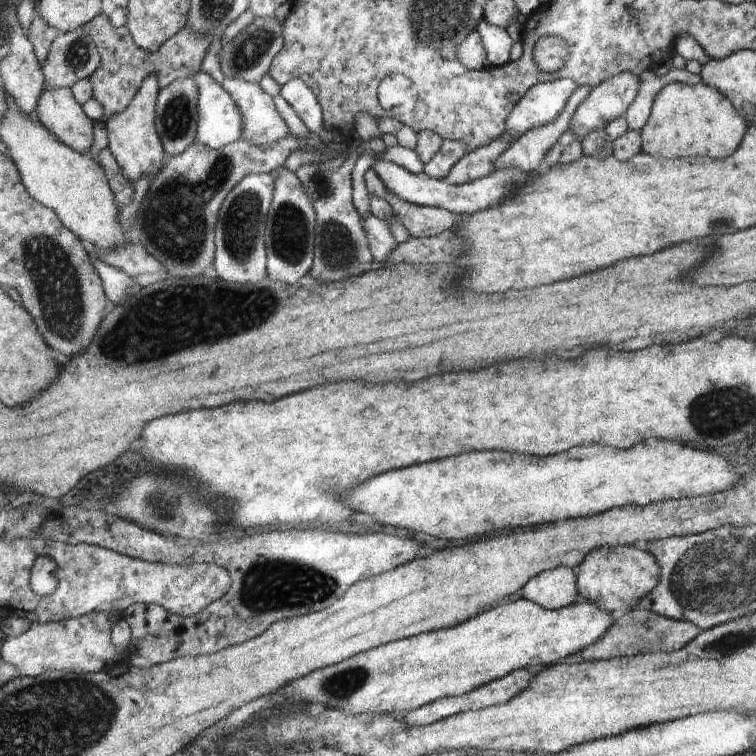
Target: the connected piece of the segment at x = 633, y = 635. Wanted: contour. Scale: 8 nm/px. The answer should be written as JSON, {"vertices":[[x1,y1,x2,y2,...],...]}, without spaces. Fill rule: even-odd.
{"vertices":[[634,608,624,614,620,619,614,620,612,626,606,630,606,634,596,640,594,644,582,648,574,656,562,658,560,662,582,662,582,660,606,660,606,658,616,658,616,656,630,656,630,654,640,654,640,652,652,652,652,650,680,650,696,638,701,633,701,628,686,621,660,616,644,608]]}

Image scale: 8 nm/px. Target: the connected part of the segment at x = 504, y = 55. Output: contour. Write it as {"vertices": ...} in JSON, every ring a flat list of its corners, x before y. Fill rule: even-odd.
{"vertices":[[486,20,478,24,478,34,482,37,482,42,486,50,490,67,502,67,509,61,509,52,513,41,505,28,488,24]]}

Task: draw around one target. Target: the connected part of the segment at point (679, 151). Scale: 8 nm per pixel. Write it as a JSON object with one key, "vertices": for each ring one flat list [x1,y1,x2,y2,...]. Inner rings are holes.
{"vertices":[[672,83,656,95,650,118,639,133,642,151,658,158,726,158,740,146,746,130,748,123,717,88,704,83,696,86]]}

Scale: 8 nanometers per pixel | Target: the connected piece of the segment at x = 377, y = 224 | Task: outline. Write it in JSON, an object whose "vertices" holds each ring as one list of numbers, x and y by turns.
{"vertices":[[372,213,366,218,361,218,362,228,368,240,368,248,372,252,374,259,380,263,380,267,388,268,388,256,394,252,394,248,398,246,394,234,390,232,389,226,380,218,377,218]]}

